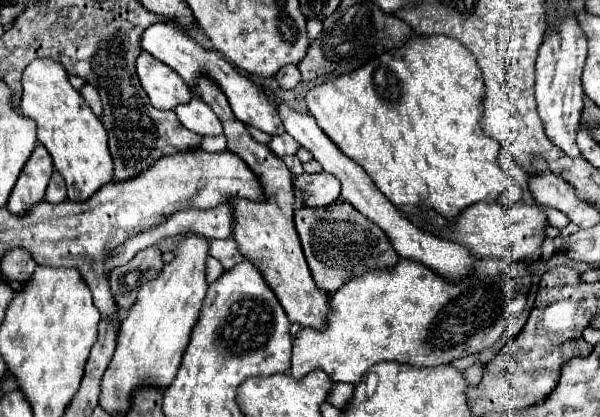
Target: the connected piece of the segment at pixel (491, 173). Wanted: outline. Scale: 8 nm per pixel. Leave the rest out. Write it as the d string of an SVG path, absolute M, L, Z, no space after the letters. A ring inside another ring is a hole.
M418 36L413 38L400 50L400 52L384 52L382 56L378 56L376 60L372 60L370 64L350 72L348 76L338 76L330 82L324 82L316 88L312 88L306 94L306 104L310 114L316 118L318 126L322 128L322 132L340 148L340 152L348 158L352 158L354 162L358 162L366 174L372 178L372 182L376 184L376 188L398 208L398 210L408 210L410 214L422 214L428 210L434 210L438 216L454 222L460 212L476 202L496 202L500 198L500 194L512 186L508 174L500 168L498 164L498 150L500 144L496 142L496 138L490 138L484 134L482 130L481 118L483 115L483 99L484 99L484 82L482 72L476 63L475 58L466 50L458 40L448 36Z

